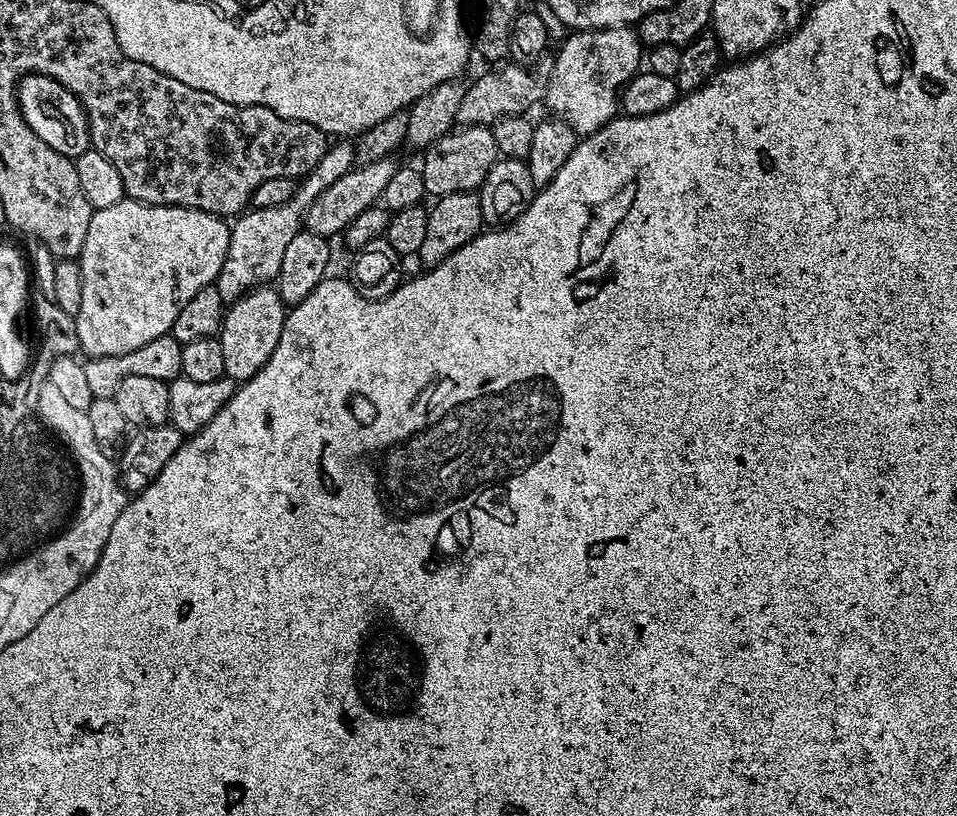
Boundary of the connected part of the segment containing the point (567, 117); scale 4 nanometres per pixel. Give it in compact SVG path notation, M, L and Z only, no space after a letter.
M635 27L573 31L557 50L552 73L546 76L543 107L548 107L553 117L566 121L577 137L589 136L616 119L618 93L641 68L642 45Z

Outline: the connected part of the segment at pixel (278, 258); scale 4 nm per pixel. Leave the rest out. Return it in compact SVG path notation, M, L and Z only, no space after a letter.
M333 143L328 153L320 159L320 165L297 183L295 194L286 202L282 202L282 206L252 208L231 221L228 257L226 262L222 262L222 270L215 283L218 294L224 301L239 300L245 292L275 281L280 275L286 246L294 239L294 234L302 231L304 213L310 210L314 198L318 198L318 194L322 194L326 186L334 186L334 182L338 182L342 174L352 171L355 164L356 150L351 143Z

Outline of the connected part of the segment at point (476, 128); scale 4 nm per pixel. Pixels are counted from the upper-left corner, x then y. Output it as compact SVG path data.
M474 124L460 126L438 138L429 148L423 149L424 164L419 165L425 193L429 197L439 198L446 194L476 192L480 184L490 174L490 166L498 159L496 143L491 127Z

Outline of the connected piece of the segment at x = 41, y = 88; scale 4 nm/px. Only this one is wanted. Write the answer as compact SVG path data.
M24 76L17 83L16 100L20 103L22 118L26 118L30 130L34 130L34 134L38 134L38 138L42 138L46 146L69 158L89 151L92 135L88 129L88 113L80 104L79 98L66 90L62 82L52 79L51 76Z

